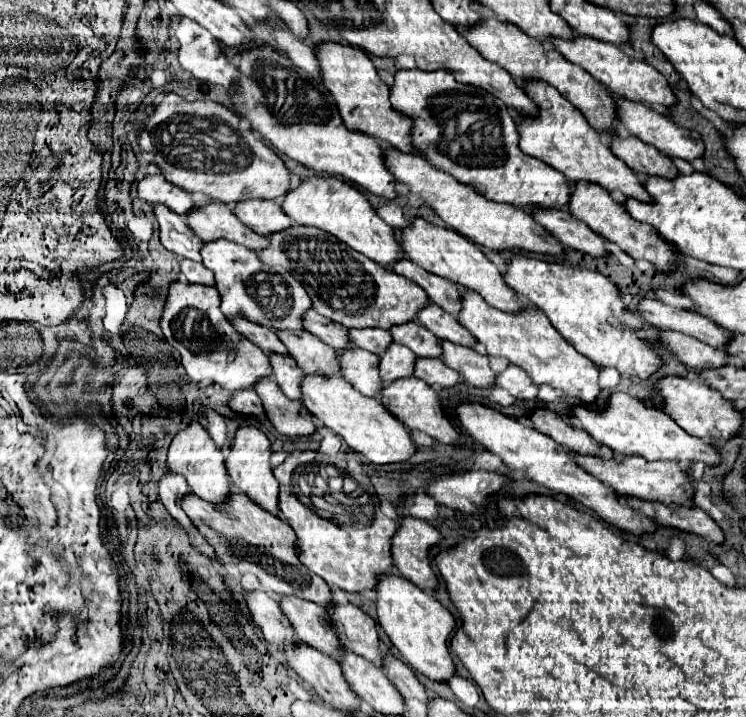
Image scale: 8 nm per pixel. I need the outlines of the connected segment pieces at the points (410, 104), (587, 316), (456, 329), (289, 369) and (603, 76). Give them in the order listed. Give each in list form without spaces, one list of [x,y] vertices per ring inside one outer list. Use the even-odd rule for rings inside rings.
[[[414,69],[414,71],[396,73],[394,85],[390,87],[390,101],[396,111],[402,111],[414,119],[412,143],[420,151],[420,155],[440,171],[446,171],[452,177],[456,177],[460,183],[468,183],[486,199],[496,203],[510,203],[516,207],[528,207],[528,209],[532,207],[562,209],[568,205],[572,193],[570,183],[564,179],[564,175],[560,175],[560,171],[554,171],[546,163],[540,163],[538,159],[532,159],[530,155],[520,151],[518,147],[520,135],[508,107],[504,107],[504,103],[494,95],[488,95],[488,91],[480,91],[478,87],[456,83],[456,79],[448,75],[448,71],[426,73]]]
[[[518,253],[508,265],[504,281],[520,297],[544,311],[556,331],[572,341],[572,345],[596,365],[614,367],[626,377],[636,375],[640,381],[650,379],[664,365],[662,357],[652,349],[652,343],[624,327],[622,315],[626,305],[620,299],[618,287],[608,277],[568,263],[550,263]]]
[[[430,303],[424,311],[420,311],[418,321],[426,329],[430,329],[434,335],[438,335],[438,339],[442,339],[442,341],[450,341],[450,343],[464,345],[464,347],[470,347],[470,349],[476,347],[474,335],[458,323],[458,317],[448,315],[444,309],[436,307],[434,303]]]
[[[270,355],[270,359],[274,367],[274,381],[278,383],[282,393],[292,401],[302,401],[300,383],[304,379],[304,373],[298,369],[296,361],[284,355]]]
[[[574,37],[572,41],[560,41],[560,39],[552,39],[550,41],[570,63],[576,63],[578,67],[582,67],[584,71],[588,71],[596,81],[604,83],[606,87],[610,87],[610,91],[622,99],[628,101],[638,101],[638,103],[658,103],[658,105],[666,105],[672,107],[678,103],[672,87],[668,85],[668,81],[664,79],[664,75],[660,75],[652,65],[648,65],[646,61],[640,61],[636,57],[626,55],[624,51],[620,51],[616,45],[608,45],[608,43],[600,43],[596,39],[588,39],[588,37]]]

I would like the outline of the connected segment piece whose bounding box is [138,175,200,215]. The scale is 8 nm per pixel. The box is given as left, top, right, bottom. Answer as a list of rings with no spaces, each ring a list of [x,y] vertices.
[[[148,175],[146,179],[142,179],[138,183],[138,195],[152,205],[166,205],[178,215],[184,215],[200,205],[200,201],[196,201],[192,193],[172,185],[162,175]]]

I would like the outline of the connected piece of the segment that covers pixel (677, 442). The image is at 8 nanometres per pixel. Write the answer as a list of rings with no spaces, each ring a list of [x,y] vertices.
[[[614,393],[610,397],[610,405],[606,411],[592,411],[592,409],[576,407],[570,417],[578,427],[584,427],[584,431],[588,431],[596,441],[600,441],[602,445],[608,445],[612,451],[622,453],[622,455],[640,455],[646,461],[658,461],[658,459],[692,461],[692,463],[700,461],[708,467],[722,463],[718,451],[706,439],[688,435],[660,407],[634,399],[626,393]]]

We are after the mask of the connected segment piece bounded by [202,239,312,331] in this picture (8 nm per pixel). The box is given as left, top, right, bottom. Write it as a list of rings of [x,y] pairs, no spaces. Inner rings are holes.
[[[224,239],[206,243],[202,247],[202,263],[214,271],[216,289],[222,295],[222,313],[232,317],[244,317],[256,325],[274,331],[298,331],[304,329],[304,313],[312,307],[312,301],[304,287],[284,269],[272,269],[264,265],[252,249],[228,243]]]

